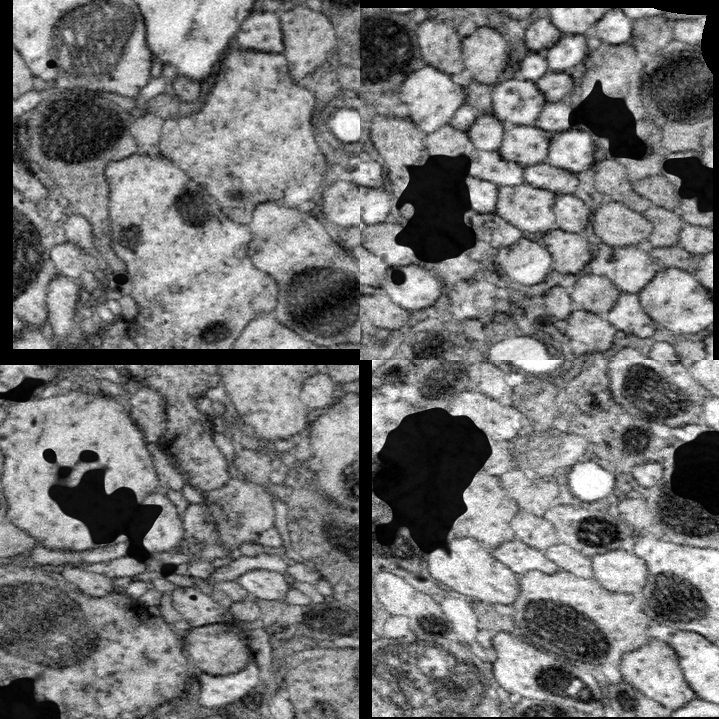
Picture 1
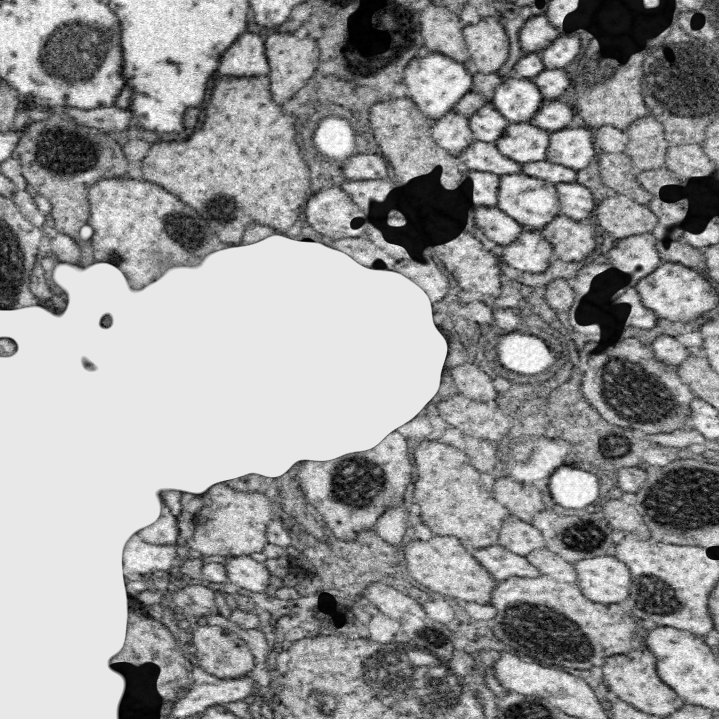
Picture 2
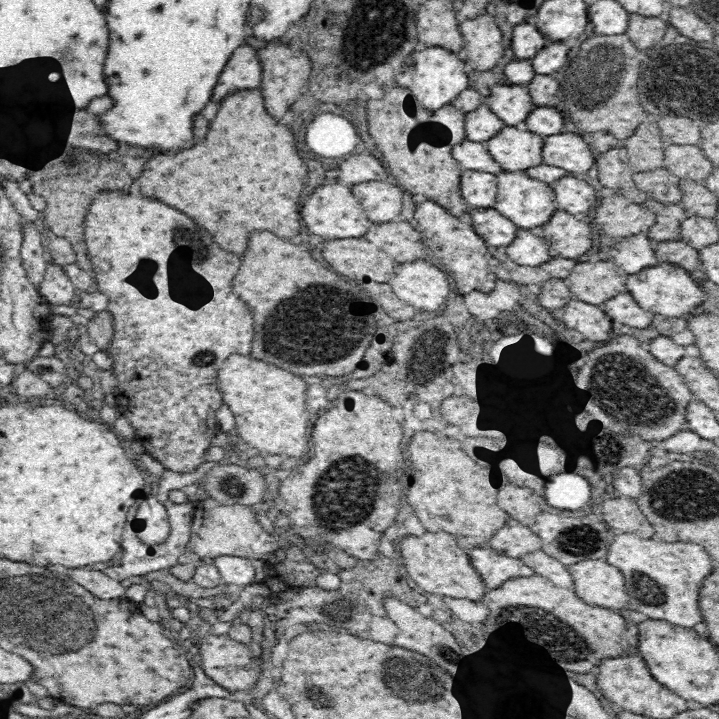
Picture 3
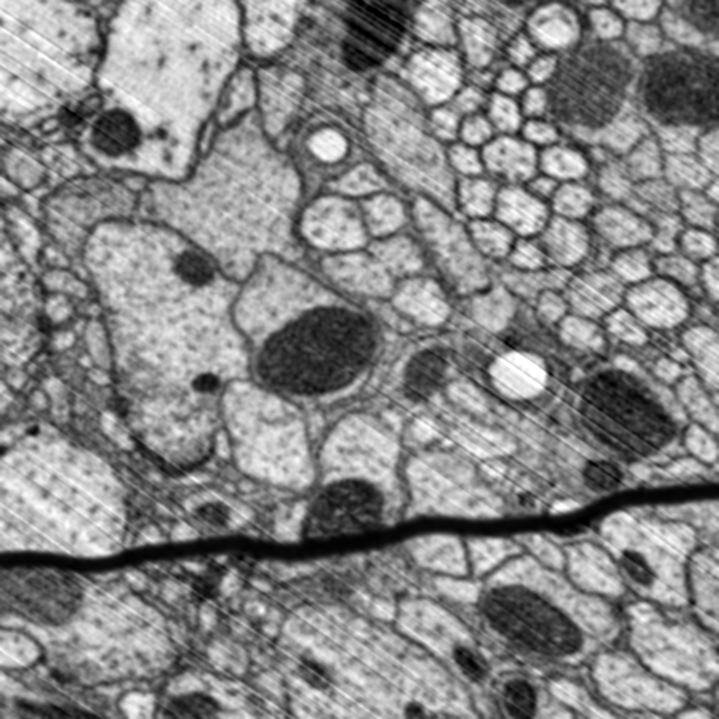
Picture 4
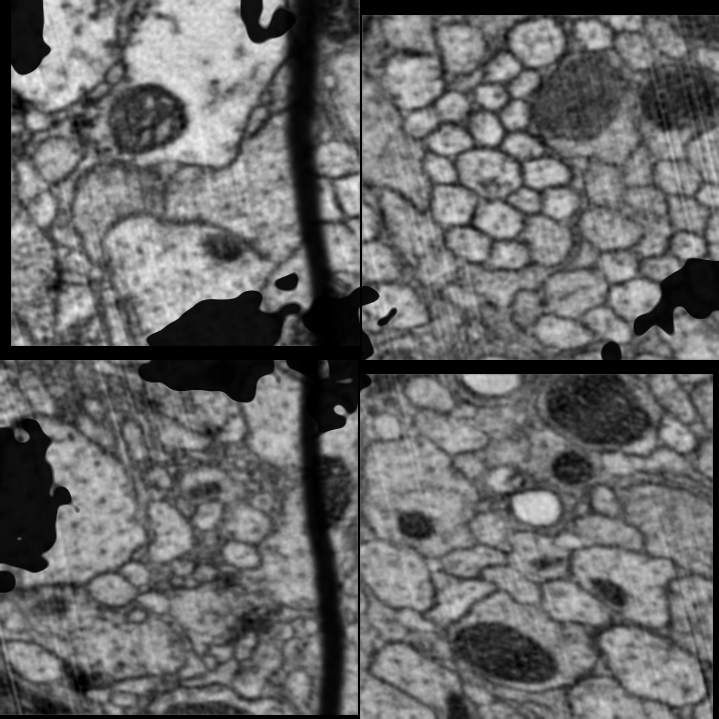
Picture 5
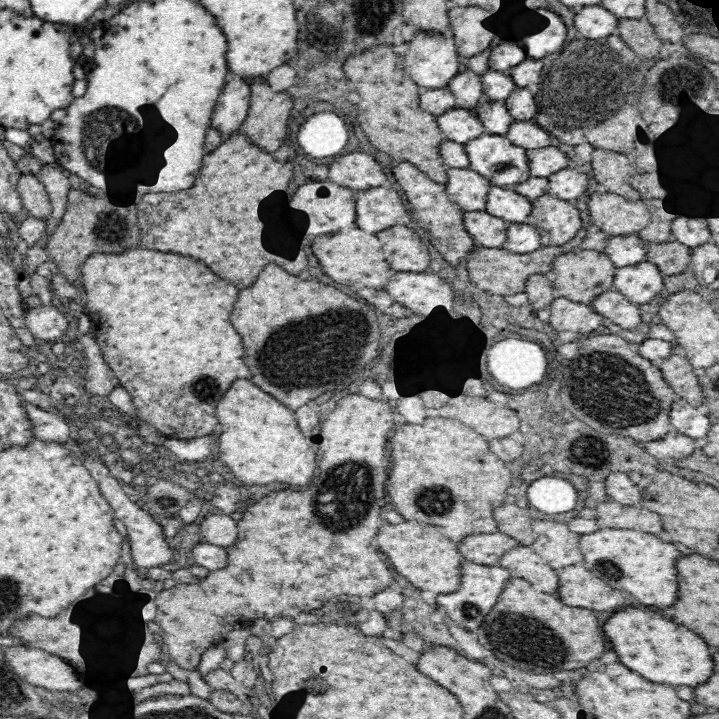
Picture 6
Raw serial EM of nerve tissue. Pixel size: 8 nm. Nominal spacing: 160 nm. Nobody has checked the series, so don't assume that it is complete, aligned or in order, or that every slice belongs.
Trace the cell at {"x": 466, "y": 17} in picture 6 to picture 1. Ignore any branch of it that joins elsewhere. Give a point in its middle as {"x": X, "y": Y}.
{"x": 486, "y": 54}

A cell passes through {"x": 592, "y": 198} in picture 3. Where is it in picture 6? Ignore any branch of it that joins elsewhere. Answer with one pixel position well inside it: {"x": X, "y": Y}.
{"x": 570, "y": 185}

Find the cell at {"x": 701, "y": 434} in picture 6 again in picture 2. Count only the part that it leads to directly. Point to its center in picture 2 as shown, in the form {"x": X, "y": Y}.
{"x": 706, "y": 419}

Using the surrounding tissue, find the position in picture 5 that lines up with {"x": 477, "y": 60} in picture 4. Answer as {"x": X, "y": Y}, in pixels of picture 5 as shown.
{"x": 463, "y": 71}

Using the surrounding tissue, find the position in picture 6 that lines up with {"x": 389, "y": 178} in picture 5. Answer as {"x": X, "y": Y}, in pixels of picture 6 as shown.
{"x": 413, "y": 163}

